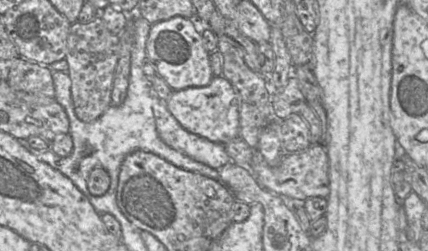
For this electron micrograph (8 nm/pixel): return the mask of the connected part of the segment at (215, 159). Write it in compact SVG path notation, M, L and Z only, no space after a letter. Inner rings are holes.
M153 89L151 99L157 132L166 145L216 170L231 162L224 144L212 142L183 128Z

